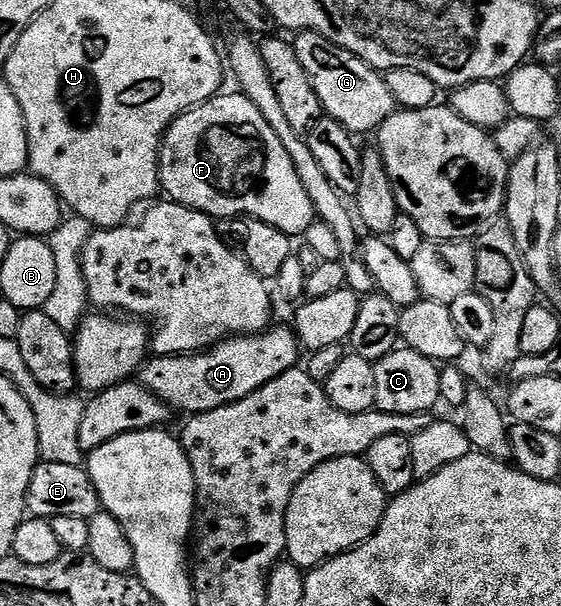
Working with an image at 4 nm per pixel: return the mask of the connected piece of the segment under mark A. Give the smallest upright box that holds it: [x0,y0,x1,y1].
[139,324,298,416]

